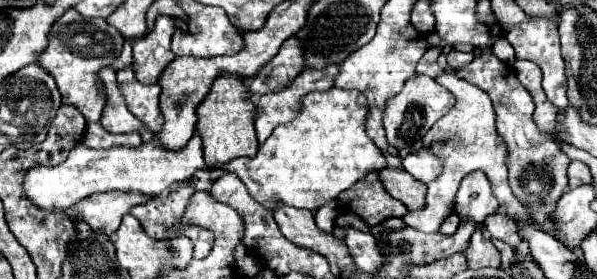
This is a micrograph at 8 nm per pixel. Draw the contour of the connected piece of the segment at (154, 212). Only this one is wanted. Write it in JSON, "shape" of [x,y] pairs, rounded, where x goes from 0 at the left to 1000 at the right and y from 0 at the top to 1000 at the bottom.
{"shape":[[[303,670],[293,692],[256,706],[246,728],[219,742],[216,763],[236,792],[236,814],[240,828],[246,828],[250,849],[270,857],[276,849],[276,828],[307,771],[307,749],[323,692],[323,670]]]}

